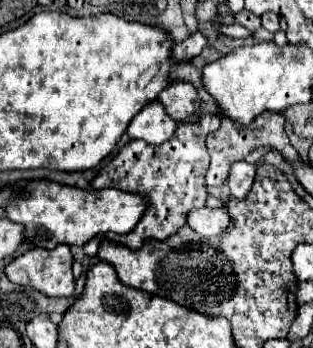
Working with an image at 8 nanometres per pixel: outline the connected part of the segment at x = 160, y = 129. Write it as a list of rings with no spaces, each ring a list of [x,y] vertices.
[[[153,100],[151,104],[147,104],[147,108],[143,108],[143,112],[139,112],[139,116],[135,116],[135,120],[131,120],[127,134],[131,138],[141,138],[147,144],[157,146],[169,140],[175,128],[175,120],[171,120],[163,106],[157,100]]]

